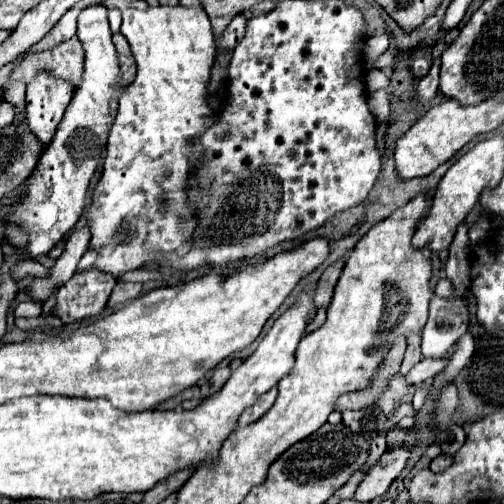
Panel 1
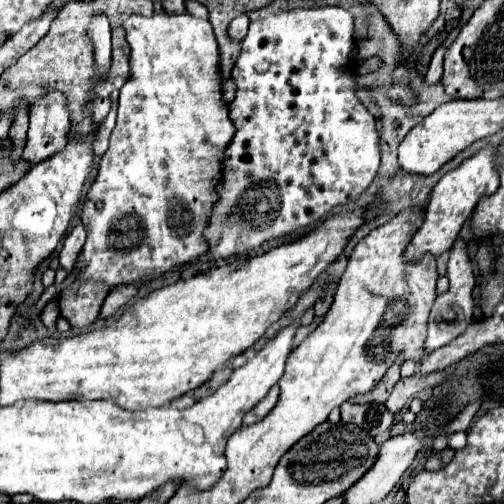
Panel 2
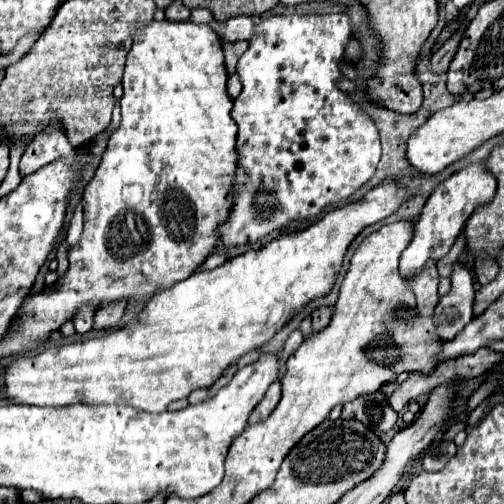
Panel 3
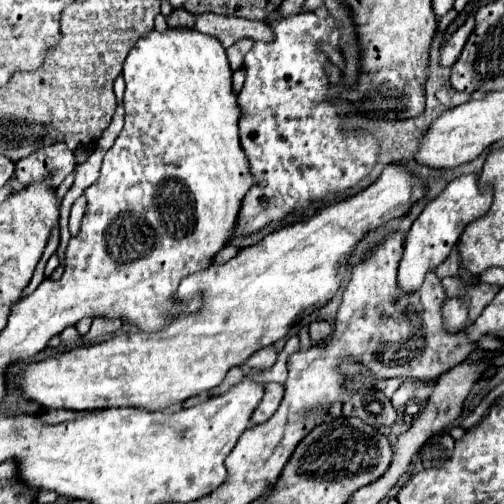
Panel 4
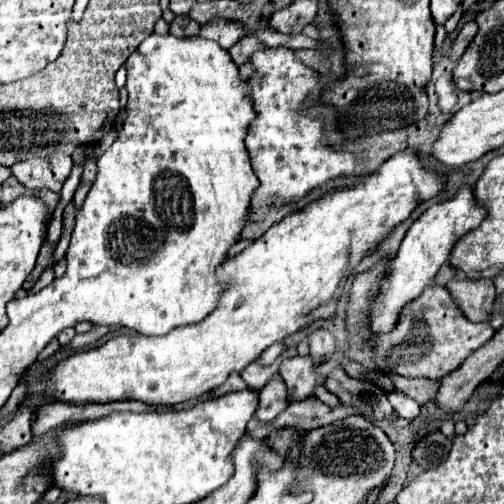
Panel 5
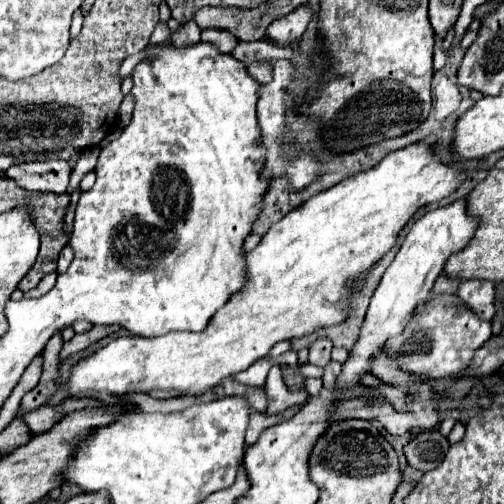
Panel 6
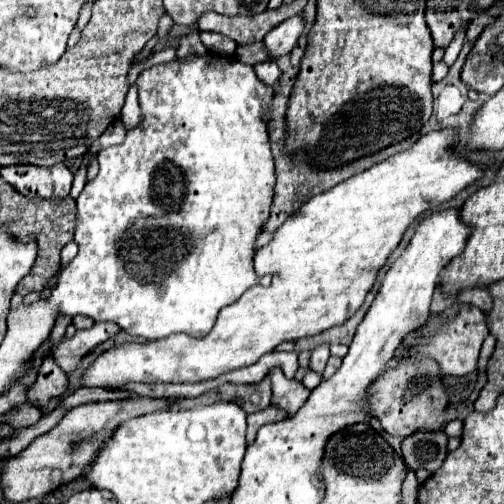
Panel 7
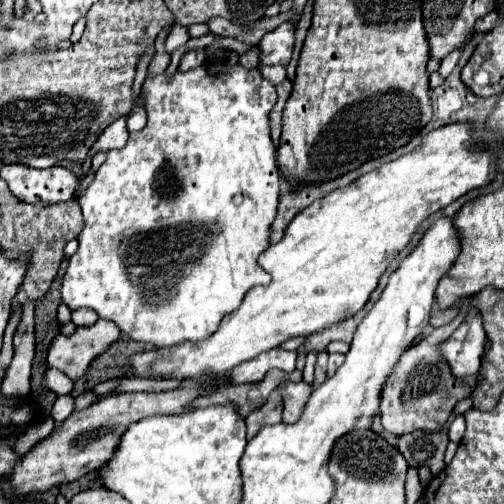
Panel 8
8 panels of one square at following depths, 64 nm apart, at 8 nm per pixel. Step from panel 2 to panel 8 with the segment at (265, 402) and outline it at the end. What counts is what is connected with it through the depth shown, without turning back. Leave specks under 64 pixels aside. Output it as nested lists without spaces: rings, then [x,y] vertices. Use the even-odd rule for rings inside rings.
[[[284,380],[278,384],[278,392],[284,402],[284,422],[296,422],[308,402],[312,388],[306,382],[290,382]]]

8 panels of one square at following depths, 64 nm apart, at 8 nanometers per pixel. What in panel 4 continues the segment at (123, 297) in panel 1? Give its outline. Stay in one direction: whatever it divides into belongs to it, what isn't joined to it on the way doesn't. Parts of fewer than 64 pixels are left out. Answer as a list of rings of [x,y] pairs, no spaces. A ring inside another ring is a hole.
[[[94,318],[92,322],[92,328],[90,332],[82,338],[82,340],[90,340],[90,338],[100,338],[104,334],[110,334],[110,332],[116,332],[118,328],[122,326],[122,320],[120,318]]]

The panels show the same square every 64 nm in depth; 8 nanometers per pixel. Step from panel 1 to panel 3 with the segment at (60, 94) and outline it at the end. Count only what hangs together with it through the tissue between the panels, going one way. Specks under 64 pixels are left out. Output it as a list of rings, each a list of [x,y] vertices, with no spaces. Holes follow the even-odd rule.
[[[58,122],[46,124],[40,132],[36,132],[36,136],[28,144],[26,152],[22,154],[20,176],[28,176],[58,158],[72,160],[72,152],[74,152],[74,148],[70,146],[68,138],[64,136],[64,128]]]

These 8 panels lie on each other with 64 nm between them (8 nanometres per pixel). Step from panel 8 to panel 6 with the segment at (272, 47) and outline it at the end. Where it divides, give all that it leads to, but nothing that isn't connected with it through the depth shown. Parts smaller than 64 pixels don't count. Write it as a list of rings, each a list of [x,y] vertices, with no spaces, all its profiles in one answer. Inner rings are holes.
[[[304,4],[304,6],[296,8],[296,12],[290,12],[288,16],[276,18],[268,26],[266,36],[274,44],[278,44],[278,42],[284,42],[286,44],[286,42],[298,40],[304,34],[304,30],[306,30],[308,22],[312,20],[312,16],[314,16],[314,10],[308,4]]]

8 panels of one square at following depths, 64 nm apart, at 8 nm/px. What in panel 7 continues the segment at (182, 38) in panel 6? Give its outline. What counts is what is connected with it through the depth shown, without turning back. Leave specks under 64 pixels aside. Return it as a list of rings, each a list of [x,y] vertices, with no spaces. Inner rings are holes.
[[[192,30],[192,32],[184,34],[184,36],[180,36],[178,48],[176,48],[176,56],[178,56],[178,58],[184,58],[184,56],[194,54],[194,52],[208,52],[208,50],[204,48],[204,44],[200,42],[200,36],[198,36],[198,34],[200,34],[198,30]]]

